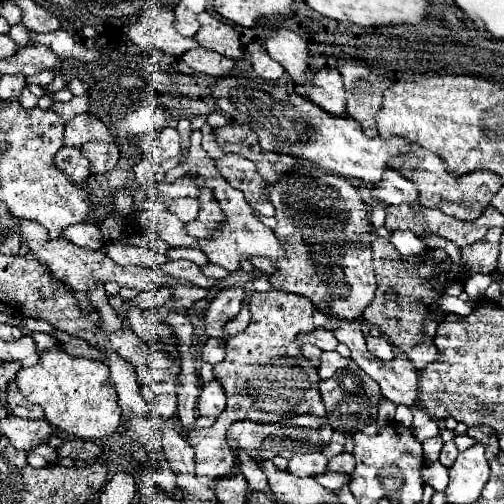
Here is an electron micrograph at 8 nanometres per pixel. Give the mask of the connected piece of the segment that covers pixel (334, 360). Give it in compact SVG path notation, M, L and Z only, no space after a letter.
M328 351L320 355L320 365L318 365L318 375L320 379L330 379L336 369L344 369L350 363L350 359L340 357L336 351Z

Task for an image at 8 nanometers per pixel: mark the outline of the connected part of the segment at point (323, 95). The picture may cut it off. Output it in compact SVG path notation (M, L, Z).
M330 67L318 69L310 79L310 89L306 97L314 101L318 107L328 111L330 115L346 115L344 113L344 85L340 73Z

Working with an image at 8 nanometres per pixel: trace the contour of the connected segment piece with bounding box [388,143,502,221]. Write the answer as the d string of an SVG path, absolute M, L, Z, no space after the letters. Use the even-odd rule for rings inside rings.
M416 143L410 145L406 155L390 159L388 167L390 169L394 167L400 175L404 175L406 179L410 179L416 185L418 201L422 207L436 207L442 213L446 213L450 217L458 217L462 221L478 219L482 215L482 211L486 209L486 205L490 203L490 199L502 187L502 179L498 175L492 175L490 171L478 171L472 175L464 175L460 179L456 179L454 175L448 175L444 171L442 159L436 159L436 155L432 155L428 149L424 149Z

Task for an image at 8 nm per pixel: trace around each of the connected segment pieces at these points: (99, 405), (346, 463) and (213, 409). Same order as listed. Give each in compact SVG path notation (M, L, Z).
M60 347L42 353L36 367L18 371L20 393L44 409L50 425L82 439L110 437L120 427L120 407L114 385L110 385L110 371L104 363L92 359L76 359Z
M340 453L340 455L332 457L332 459L328 459L328 465L326 465L326 469L334 471L334 473L350 473L352 467L354 467L354 463L352 463L350 453Z
M218 381L204 383L198 397L198 413L218 417L226 409L226 395Z

